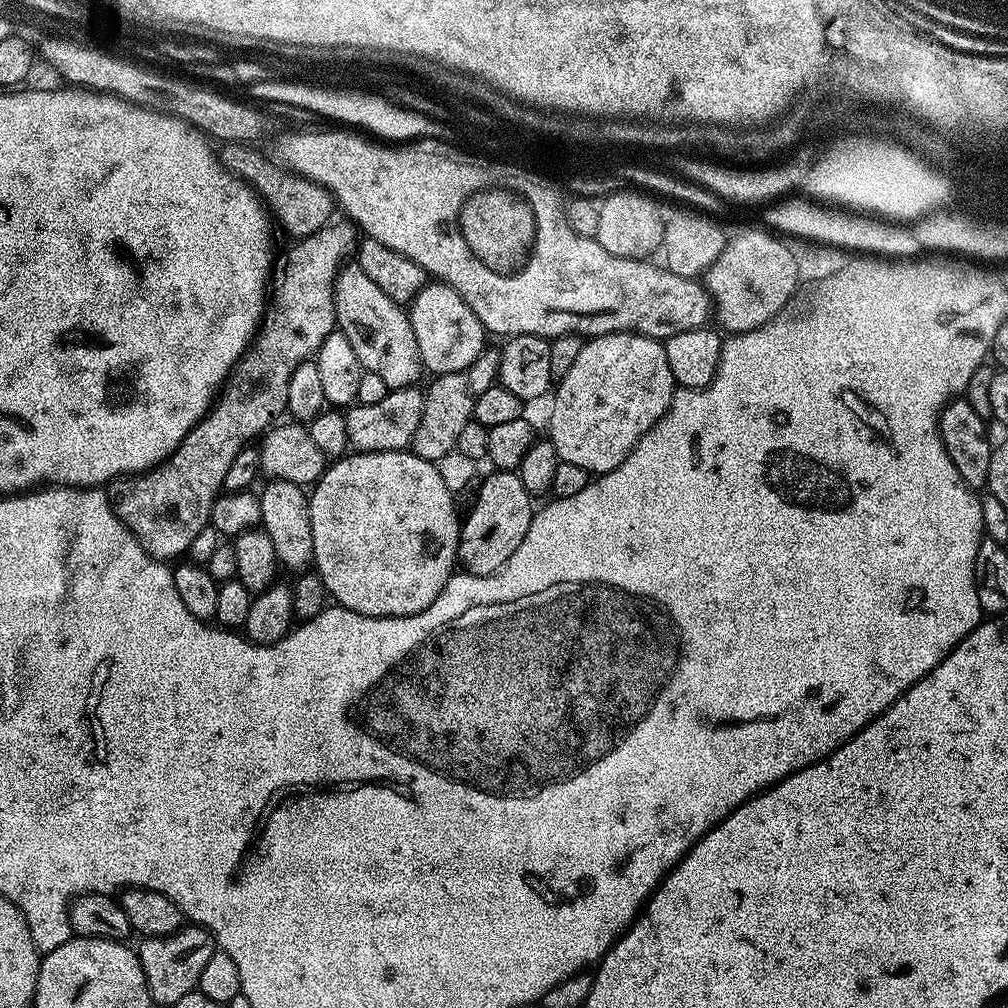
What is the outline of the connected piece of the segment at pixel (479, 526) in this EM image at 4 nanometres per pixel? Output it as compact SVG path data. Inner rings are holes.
M496 470L491 474L479 481L476 502L467 509L460 526L458 564L469 576L493 576L510 554L518 550L532 521L534 500L526 486L522 486L519 475L512 470Z

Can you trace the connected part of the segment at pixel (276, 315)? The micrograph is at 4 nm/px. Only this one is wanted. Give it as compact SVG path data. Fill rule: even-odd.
M344 218L338 220L325 224L314 234L299 237L293 243L296 245L281 260L279 257L278 267L274 272L274 287L270 292L270 303L267 305L256 339L232 369L231 376L228 377L208 413L192 427L190 434L186 434L186 438L173 450L172 455L147 472L122 476L107 485L106 491L117 518L130 529L138 543L155 560L172 562L183 557L188 551L190 542L198 538L203 528L209 527L212 507L217 496L224 492L226 474L230 471L234 458L285 415L288 406L286 390L290 386L294 370L309 363L322 346L324 339L337 331L336 276L358 247L358 229L355 223Z

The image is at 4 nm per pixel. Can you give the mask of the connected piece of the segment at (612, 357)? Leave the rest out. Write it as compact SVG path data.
M611 332L605 336L593 336L582 346L578 358L574 361L574 366L570 366L570 370L566 370L566 374L559 377L558 383L555 385L554 395L551 397L551 400L553 399L552 417L548 420L547 435L554 442L554 450L558 450L561 460L570 462L573 466L582 466L582 470L586 470L589 474L609 472L627 458L630 450L634 450L636 443L656 425L658 418L662 418L662 414L668 412L672 393L676 391L677 387L674 374L670 374L670 364L666 362L666 350L661 341L655 340L652 336L639 336L636 332Z

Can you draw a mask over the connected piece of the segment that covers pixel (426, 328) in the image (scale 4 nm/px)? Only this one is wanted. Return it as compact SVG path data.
M425 284L421 292L412 299L410 319L414 326L414 338L418 338L420 360L429 373L465 372L486 347L486 333L482 322L449 284Z

